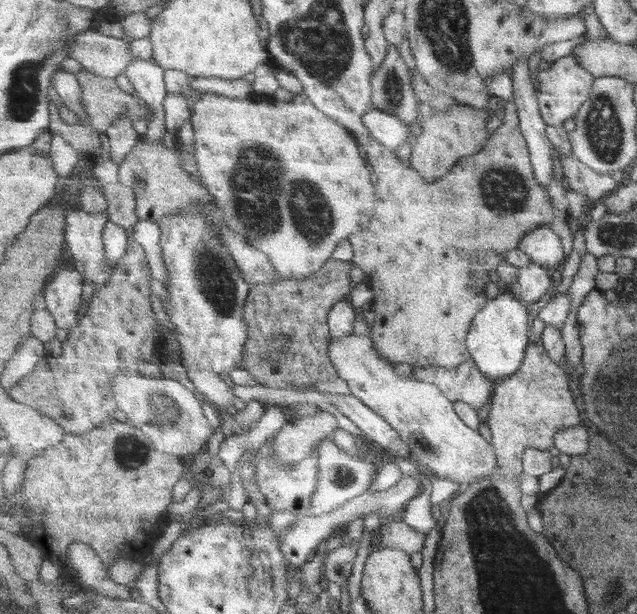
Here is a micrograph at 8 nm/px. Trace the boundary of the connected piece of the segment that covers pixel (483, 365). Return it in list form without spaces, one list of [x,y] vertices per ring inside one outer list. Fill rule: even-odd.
[[[512,292],[500,293],[490,299],[474,319],[469,334],[469,349],[482,372],[493,381],[512,377],[521,366],[531,345],[529,308],[526,302]]]

